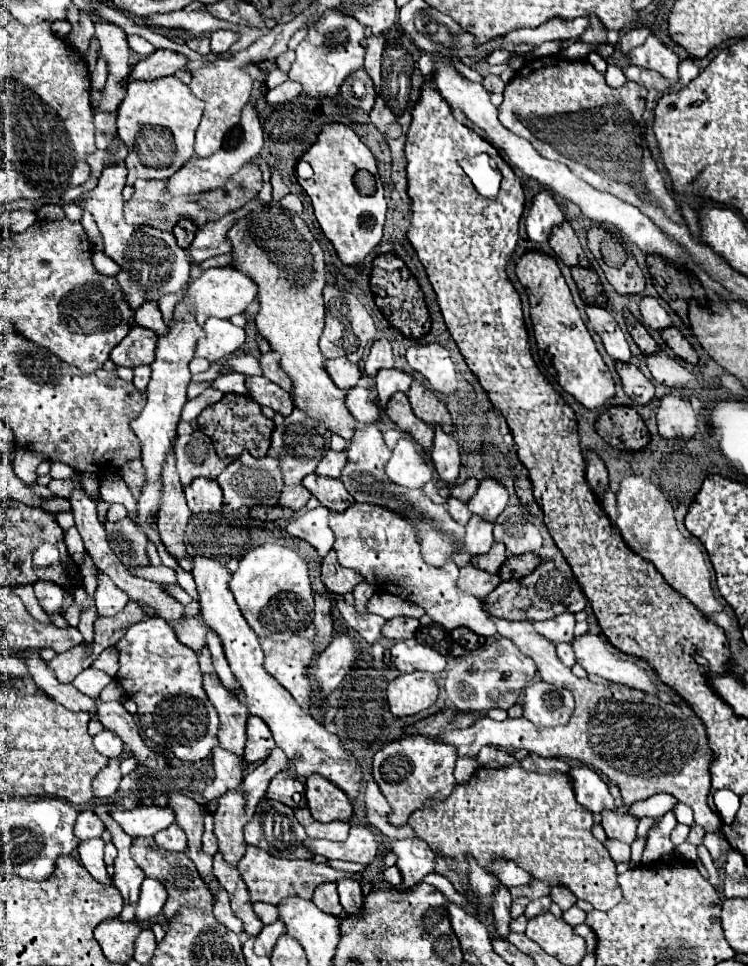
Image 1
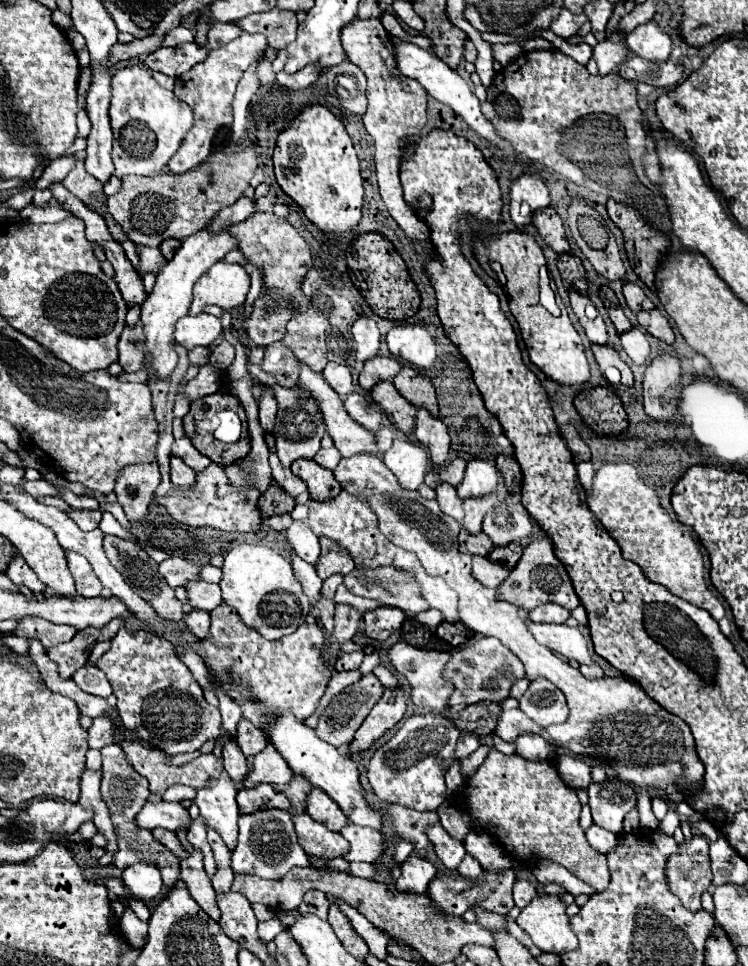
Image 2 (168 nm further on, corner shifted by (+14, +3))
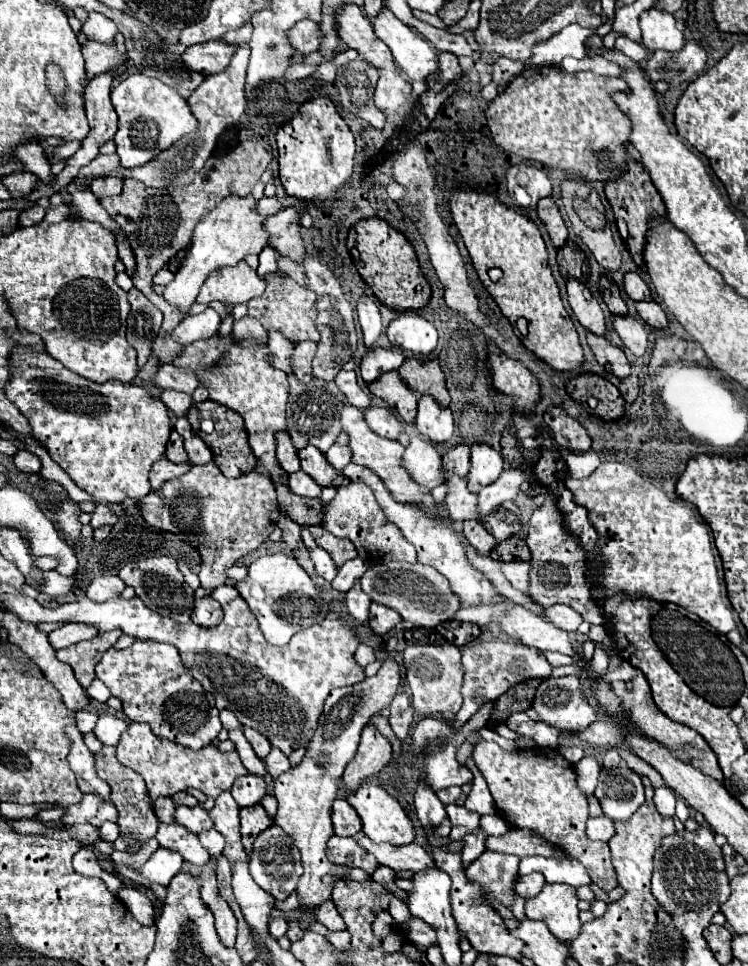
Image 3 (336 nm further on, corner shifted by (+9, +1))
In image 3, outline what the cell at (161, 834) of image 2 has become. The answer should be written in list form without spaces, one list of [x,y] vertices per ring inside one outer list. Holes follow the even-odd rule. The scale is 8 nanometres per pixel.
[[[159,824],[155,838],[163,848],[177,850],[185,862],[203,866],[209,860],[209,852],[201,846],[199,838],[193,832],[185,830],[181,824]]]

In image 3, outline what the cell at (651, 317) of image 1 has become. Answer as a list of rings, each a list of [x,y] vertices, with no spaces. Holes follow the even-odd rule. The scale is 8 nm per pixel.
[[[627,272],[625,274],[625,292],[631,300],[651,300],[651,290],[649,286],[643,282],[643,278],[635,272]]]

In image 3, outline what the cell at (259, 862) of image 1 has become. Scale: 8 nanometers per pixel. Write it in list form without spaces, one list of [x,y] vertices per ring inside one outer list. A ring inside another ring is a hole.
[[[411,918],[409,922],[409,930],[403,930],[407,934],[407,938],[417,946],[427,950],[431,944],[435,944],[435,934],[433,930],[429,930],[429,926],[425,926],[425,922],[417,922],[417,918]]]

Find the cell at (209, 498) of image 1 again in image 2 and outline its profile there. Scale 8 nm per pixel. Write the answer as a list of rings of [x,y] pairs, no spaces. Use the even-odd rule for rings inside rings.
[[[176,456],[170,458],[170,476],[172,476],[172,486],[174,488],[194,488],[196,484],[196,472],[192,472],[192,468],[188,468],[182,460],[176,460]]]

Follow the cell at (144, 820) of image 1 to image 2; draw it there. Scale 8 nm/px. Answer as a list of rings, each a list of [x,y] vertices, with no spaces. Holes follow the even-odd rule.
[[[146,802],[146,806],[138,812],[136,824],[140,828],[166,828],[178,830],[190,826],[190,814],[178,802]]]

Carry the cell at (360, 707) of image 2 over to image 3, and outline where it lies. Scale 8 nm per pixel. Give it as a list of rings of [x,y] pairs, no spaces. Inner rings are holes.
[[[395,658],[383,660],[379,672],[373,678],[365,678],[359,684],[347,686],[347,688],[335,688],[327,700],[325,710],[319,718],[319,726],[315,730],[315,736],[311,744],[307,746],[307,752],[303,756],[303,762],[297,768],[287,770],[275,780],[275,798],[279,802],[277,820],[275,824],[287,832],[287,836],[293,840],[293,844],[301,852],[303,862],[303,876],[297,884],[297,898],[299,898],[299,910],[301,918],[297,918],[301,930],[309,930],[311,922],[317,922],[315,910],[331,898],[331,884],[323,884],[321,878],[325,874],[343,874],[349,870],[347,866],[333,866],[325,858],[325,846],[327,840],[333,836],[331,826],[331,806],[339,794],[339,782],[343,776],[343,770],[347,762],[355,756],[361,730],[367,726],[371,714],[389,708],[393,696],[397,694],[397,688],[401,684],[401,668]],[[321,758],[325,758],[325,766],[321,766]]]

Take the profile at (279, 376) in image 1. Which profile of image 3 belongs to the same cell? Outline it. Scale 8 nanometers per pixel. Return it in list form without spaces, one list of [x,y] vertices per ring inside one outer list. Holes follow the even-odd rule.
[[[299,342],[295,346],[295,354],[293,354],[293,360],[291,360],[291,366],[293,366],[293,374],[301,380],[301,382],[309,382],[313,378],[313,372],[311,372],[311,360],[315,356],[315,350],[317,350],[317,344],[315,342]]]

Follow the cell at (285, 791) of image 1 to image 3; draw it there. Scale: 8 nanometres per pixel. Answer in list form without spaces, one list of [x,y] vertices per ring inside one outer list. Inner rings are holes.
[[[251,806],[251,808],[241,808],[241,838],[247,854],[253,852],[253,842],[255,838],[271,826],[271,818],[263,810],[263,806]]]

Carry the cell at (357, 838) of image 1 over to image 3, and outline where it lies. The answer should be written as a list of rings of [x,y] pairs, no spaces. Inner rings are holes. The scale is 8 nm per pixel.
[[[359,836],[359,844],[367,852],[371,852],[381,866],[389,866],[395,872],[401,872],[401,870],[423,872],[423,870],[435,866],[429,852],[419,844],[409,844],[409,846],[397,848],[397,846],[389,846],[389,844],[375,844],[367,836]]]

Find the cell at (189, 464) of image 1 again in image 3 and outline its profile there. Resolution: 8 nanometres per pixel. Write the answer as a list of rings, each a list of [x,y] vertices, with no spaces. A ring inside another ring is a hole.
[[[191,436],[189,440],[185,440],[185,450],[189,454],[191,464],[207,464],[207,462],[211,462],[211,450],[199,436]]]

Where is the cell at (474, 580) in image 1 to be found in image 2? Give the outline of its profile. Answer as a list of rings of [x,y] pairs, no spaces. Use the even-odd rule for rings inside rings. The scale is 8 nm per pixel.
[[[474,556],[472,558],[472,576],[486,588],[498,588],[500,582],[508,576],[508,570],[500,568],[500,564],[492,564],[488,558]]]

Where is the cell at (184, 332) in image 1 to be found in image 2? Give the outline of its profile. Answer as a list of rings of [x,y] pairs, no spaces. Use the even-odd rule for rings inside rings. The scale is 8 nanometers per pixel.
[[[200,230],[192,236],[188,236],[186,240],[182,240],[182,246],[176,250],[174,258],[166,264],[166,268],[160,272],[160,276],[156,276],[156,286],[148,294],[146,304],[142,306],[142,324],[144,324],[144,336],[146,336],[144,366],[146,366],[146,360],[150,358],[148,368],[150,368],[150,372],[154,372],[154,376],[158,380],[168,380],[168,376],[176,368],[178,354],[174,350],[174,324],[180,318],[188,316],[188,310],[192,304],[194,282],[214,262],[220,262],[234,248],[236,248],[236,240],[232,240],[232,236],[228,236],[226,230],[222,230],[220,234],[210,234],[208,230]]]

